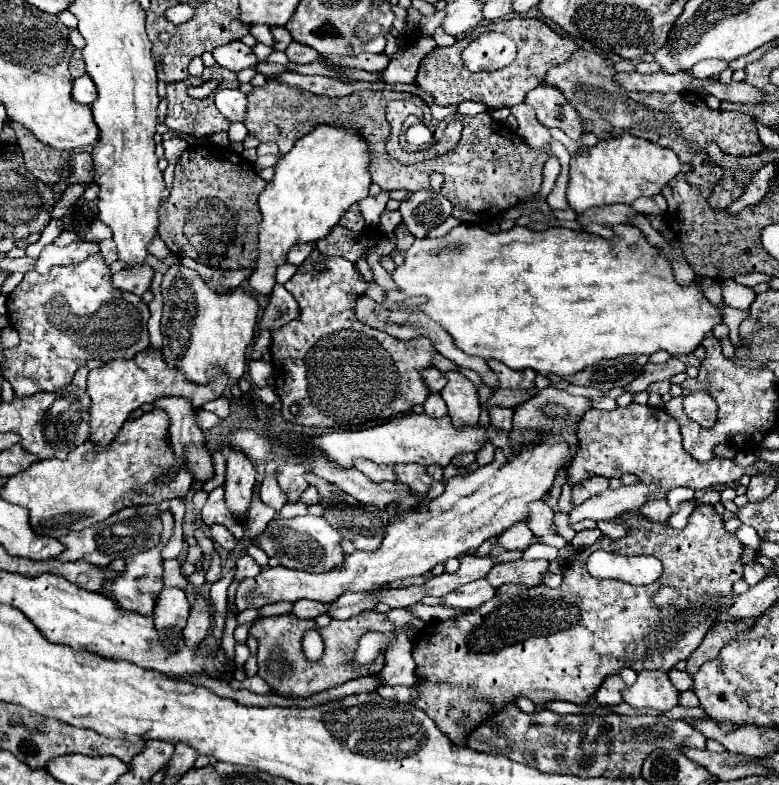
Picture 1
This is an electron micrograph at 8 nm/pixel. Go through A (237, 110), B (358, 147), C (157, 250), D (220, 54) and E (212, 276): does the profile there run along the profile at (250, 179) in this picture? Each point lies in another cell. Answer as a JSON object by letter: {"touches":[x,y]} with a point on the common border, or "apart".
{"A":"apart","B":{"touches":[259,225]},"C":{"touches":[164,243]},"D":"apart","E":{"touches":[214,267]}}

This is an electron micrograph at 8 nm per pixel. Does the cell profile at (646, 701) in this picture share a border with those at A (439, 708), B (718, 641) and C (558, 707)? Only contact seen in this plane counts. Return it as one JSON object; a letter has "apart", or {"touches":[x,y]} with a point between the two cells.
{"A":{"touches":[653,669]},"B":"apart","C":"apart"}

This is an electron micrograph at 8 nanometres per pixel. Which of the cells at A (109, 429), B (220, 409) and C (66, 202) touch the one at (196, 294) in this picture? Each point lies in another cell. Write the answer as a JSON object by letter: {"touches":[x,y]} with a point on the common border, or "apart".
{"A":{"touches":[186,376]},"B":"apart","C":"apart"}

